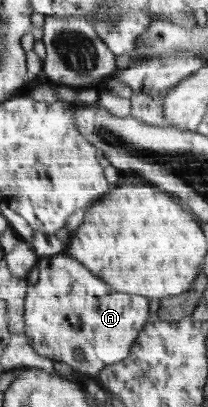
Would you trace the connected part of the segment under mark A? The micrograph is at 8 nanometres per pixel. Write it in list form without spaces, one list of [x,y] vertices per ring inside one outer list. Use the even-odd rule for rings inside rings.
[[[61,254],[49,258],[41,258],[41,261],[37,264],[37,266],[39,267],[38,281],[35,285],[30,286],[28,289],[28,297],[26,298],[26,313],[24,316],[26,329],[24,333],[28,337],[29,341],[31,341],[33,349],[35,349],[35,351],[37,351],[41,357],[45,357],[45,359],[51,359],[53,361],[61,361],[61,363],[66,363],[73,369],[76,377],[81,379],[98,378],[100,372],[102,372],[107,366],[112,366],[113,364],[119,363],[120,361],[123,361],[123,359],[129,357],[133,344],[137,341],[137,338],[140,337],[141,331],[145,330],[145,328],[148,326],[149,298],[143,295],[131,295],[118,292],[117,288],[109,285],[109,283],[107,283],[104,279],[93,275],[93,272],[89,271],[88,267],[85,267],[83,263],[80,263],[79,260],[74,259],[71,256]],[[77,350],[82,353],[81,360],[75,359],[75,351]]]

